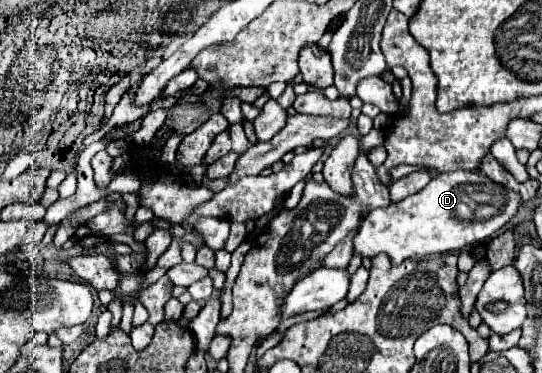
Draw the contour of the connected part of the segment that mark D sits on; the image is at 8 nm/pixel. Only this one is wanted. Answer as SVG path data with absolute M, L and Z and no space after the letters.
M453 171L453 173L439 173L435 175L425 189L405 197L403 201L391 203L385 209L373 209L359 225L357 235L353 237L353 255L361 259L373 259L379 253L387 253L393 265L399 265L405 259L423 259L429 255L441 255L451 251L461 251L477 241L487 241L495 237L509 219L517 213L521 197L499 183L493 183L489 177L473 171Z

